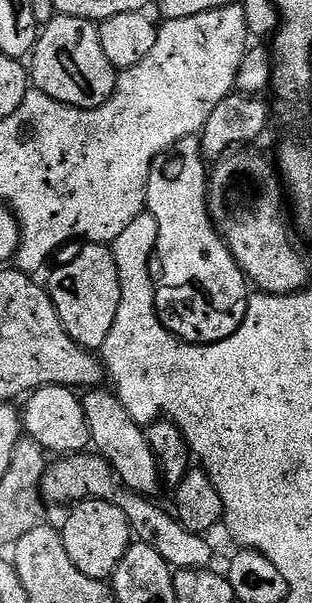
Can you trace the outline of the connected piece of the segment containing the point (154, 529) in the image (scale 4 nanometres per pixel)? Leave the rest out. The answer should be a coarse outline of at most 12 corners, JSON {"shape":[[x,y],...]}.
{"shape":[[95,452],[57,457],[42,494],[122,508],[173,571],[213,565],[205,535],[128,489]]}

